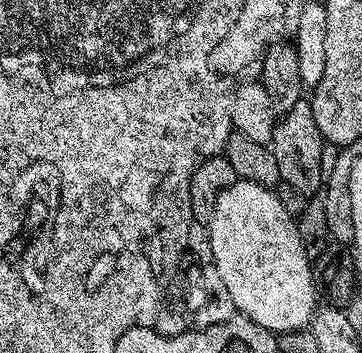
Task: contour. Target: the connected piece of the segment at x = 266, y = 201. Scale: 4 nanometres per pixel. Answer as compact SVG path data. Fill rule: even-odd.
M238 180L216 199L210 232L212 264L220 271L235 310L272 334L297 333L309 326L320 294L314 287L312 258L300 243L295 217L280 203L273 188Z

